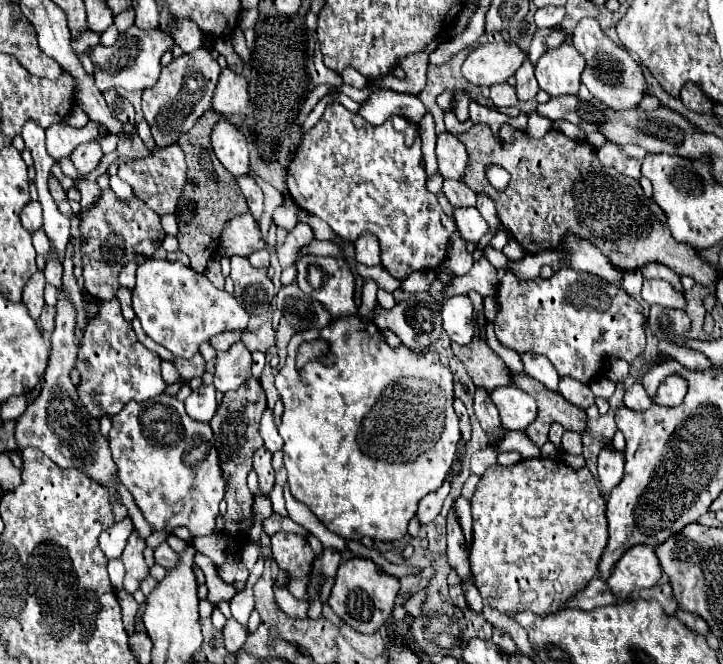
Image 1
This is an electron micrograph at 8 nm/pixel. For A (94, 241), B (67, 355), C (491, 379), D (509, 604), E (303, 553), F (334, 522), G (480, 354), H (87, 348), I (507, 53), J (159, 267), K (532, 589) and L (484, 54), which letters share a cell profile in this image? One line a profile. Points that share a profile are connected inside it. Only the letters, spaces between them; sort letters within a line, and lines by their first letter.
A
B
C G
D K
E
F
H
I L
J

